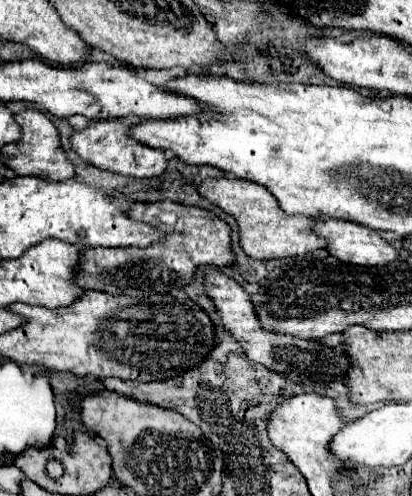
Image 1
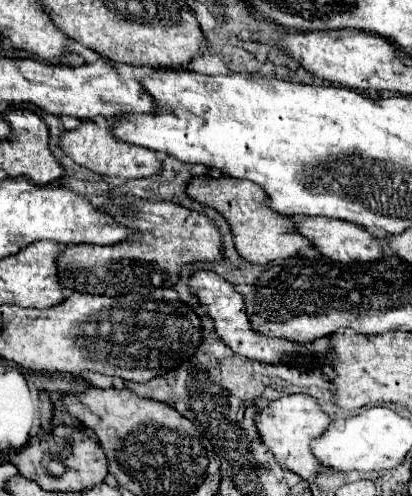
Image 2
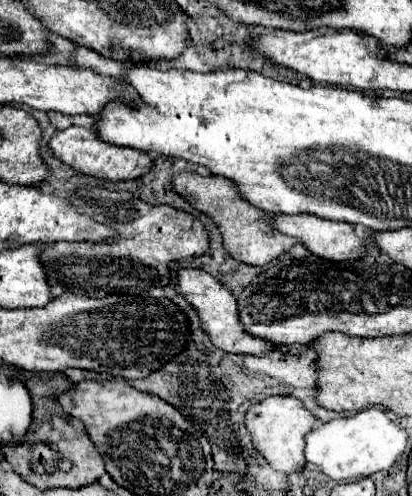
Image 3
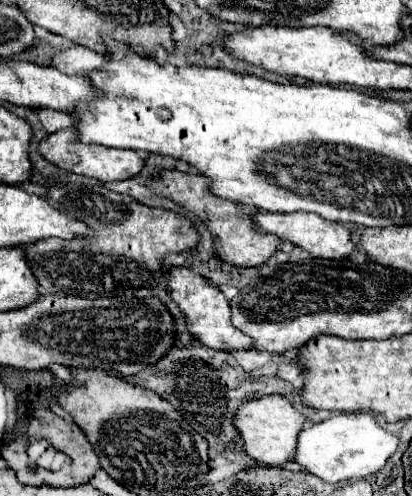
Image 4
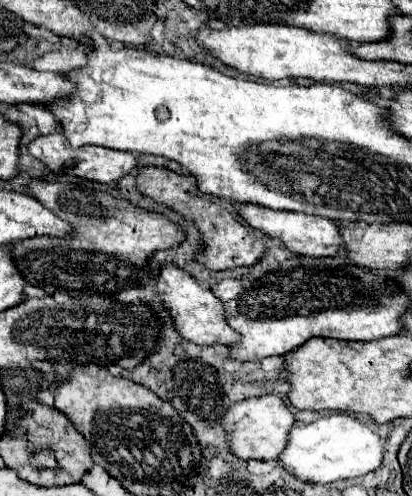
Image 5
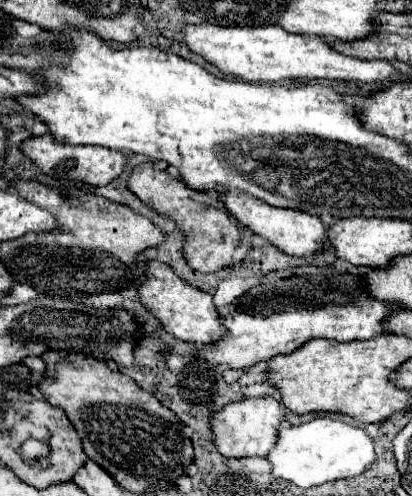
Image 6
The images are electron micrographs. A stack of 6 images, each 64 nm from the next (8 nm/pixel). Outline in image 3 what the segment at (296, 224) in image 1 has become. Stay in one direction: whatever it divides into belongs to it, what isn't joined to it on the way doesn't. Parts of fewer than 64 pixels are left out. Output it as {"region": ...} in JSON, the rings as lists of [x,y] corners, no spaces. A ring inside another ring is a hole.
{"region":[[[180,172],[172,178],[172,186],[176,194],[180,194],[186,202],[190,202],[196,210],[210,216],[214,224],[218,226],[222,234],[224,250],[238,262],[248,266],[264,266],[270,260],[284,254],[290,246],[300,244],[296,238],[288,238],[280,232],[276,232],[270,226],[272,216],[254,208],[250,202],[242,200],[242,196],[236,192],[234,184],[222,176],[200,176],[192,172]]]}

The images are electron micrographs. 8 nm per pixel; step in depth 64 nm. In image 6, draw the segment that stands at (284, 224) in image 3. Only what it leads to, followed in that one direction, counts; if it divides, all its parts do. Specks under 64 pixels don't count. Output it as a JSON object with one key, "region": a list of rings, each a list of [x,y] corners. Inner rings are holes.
{"region":[[[220,192],[218,194],[220,200],[224,202],[224,206],[228,208],[228,212],[248,230],[252,230],[254,234],[266,238],[270,244],[274,244],[278,250],[290,254],[290,256],[312,256],[316,254],[320,248],[328,248],[328,240],[326,240],[326,226],[322,220],[318,220],[316,216],[308,214],[308,212],[300,212],[300,210],[284,210],[284,208],[276,208],[270,204],[264,204],[262,200],[256,200],[254,196],[248,196],[246,192]]]}

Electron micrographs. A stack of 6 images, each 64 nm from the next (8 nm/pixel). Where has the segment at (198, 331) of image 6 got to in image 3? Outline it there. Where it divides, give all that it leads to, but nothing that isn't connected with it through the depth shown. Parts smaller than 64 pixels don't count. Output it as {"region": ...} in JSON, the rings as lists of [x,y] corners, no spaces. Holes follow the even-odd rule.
{"region":[[[180,268],[176,286],[178,286],[180,294],[186,298],[186,302],[198,312],[200,328],[210,336],[210,342],[216,348],[220,348],[224,352],[232,352],[232,354],[262,354],[262,352],[274,350],[272,344],[258,340],[258,338],[244,332],[244,326],[238,320],[236,298],[216,278],[212,278],[208,272],[194,270],[194,268]]]}

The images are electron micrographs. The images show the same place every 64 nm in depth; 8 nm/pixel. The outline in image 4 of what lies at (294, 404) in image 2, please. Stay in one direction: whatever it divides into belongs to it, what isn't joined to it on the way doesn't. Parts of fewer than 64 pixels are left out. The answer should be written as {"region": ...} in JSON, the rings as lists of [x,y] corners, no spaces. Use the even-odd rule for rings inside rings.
{"region":[[[262,396],[256,400],[244,402],[234,416],[234,424],[240,432],[244,452],[254,460],[260,460],[268,466],[282,466],[292,460],[296,450],[296,436],[302,430],[306,418],[294,410],[294,406],[284,396]]]}

